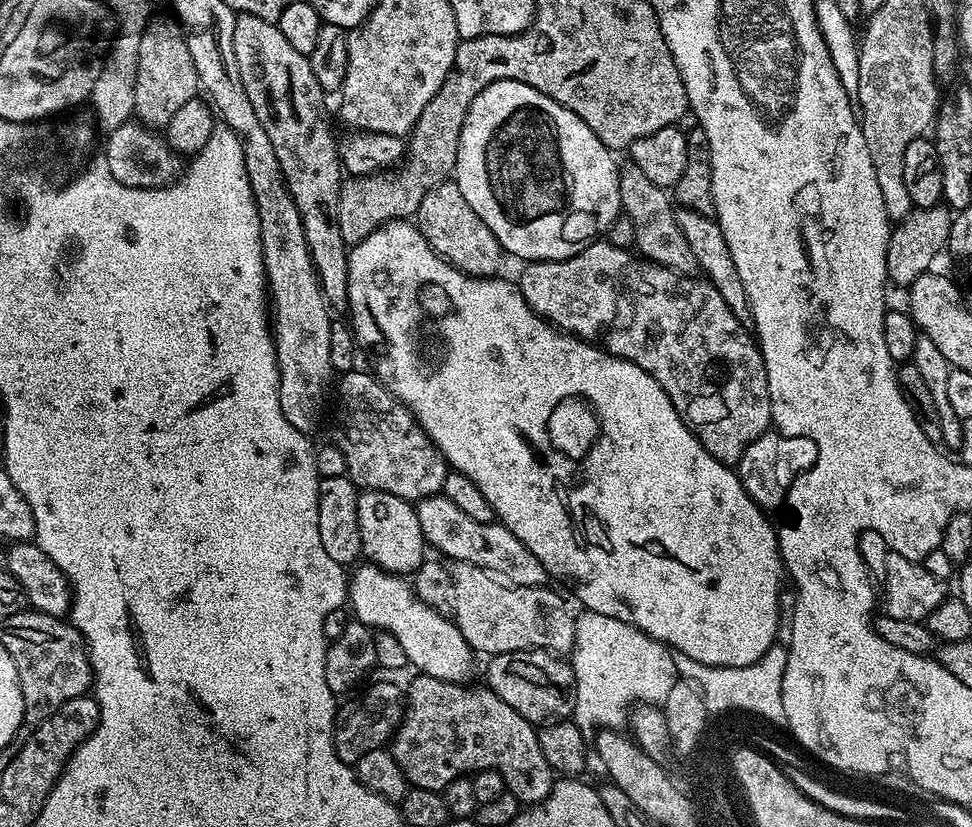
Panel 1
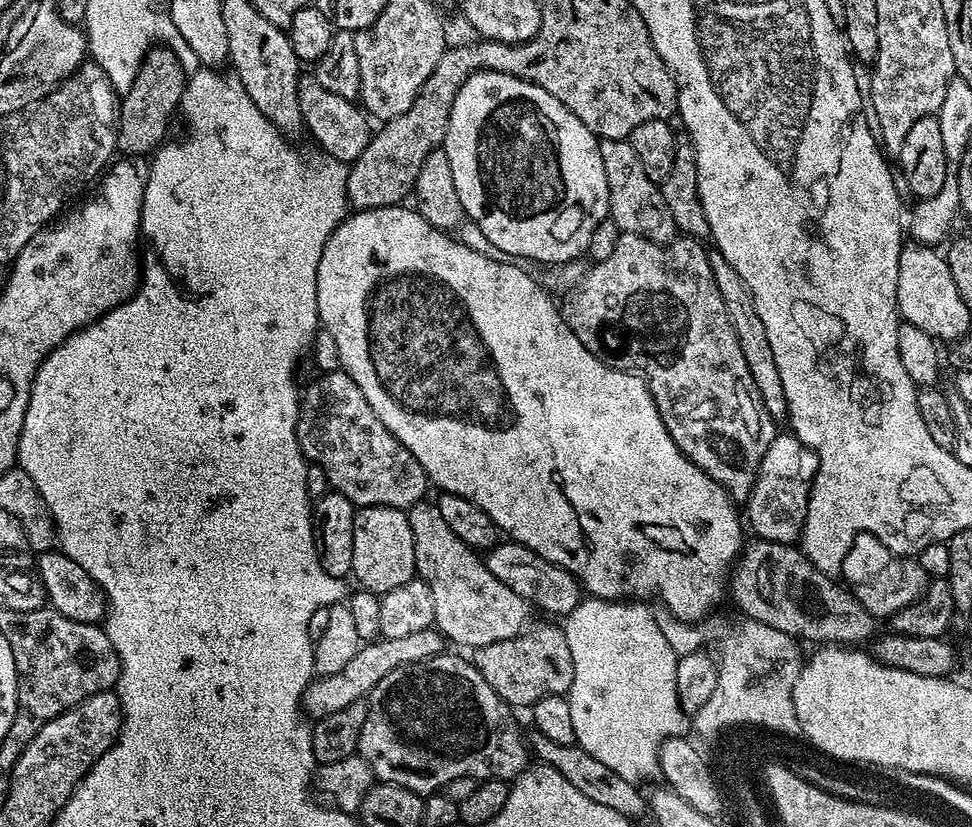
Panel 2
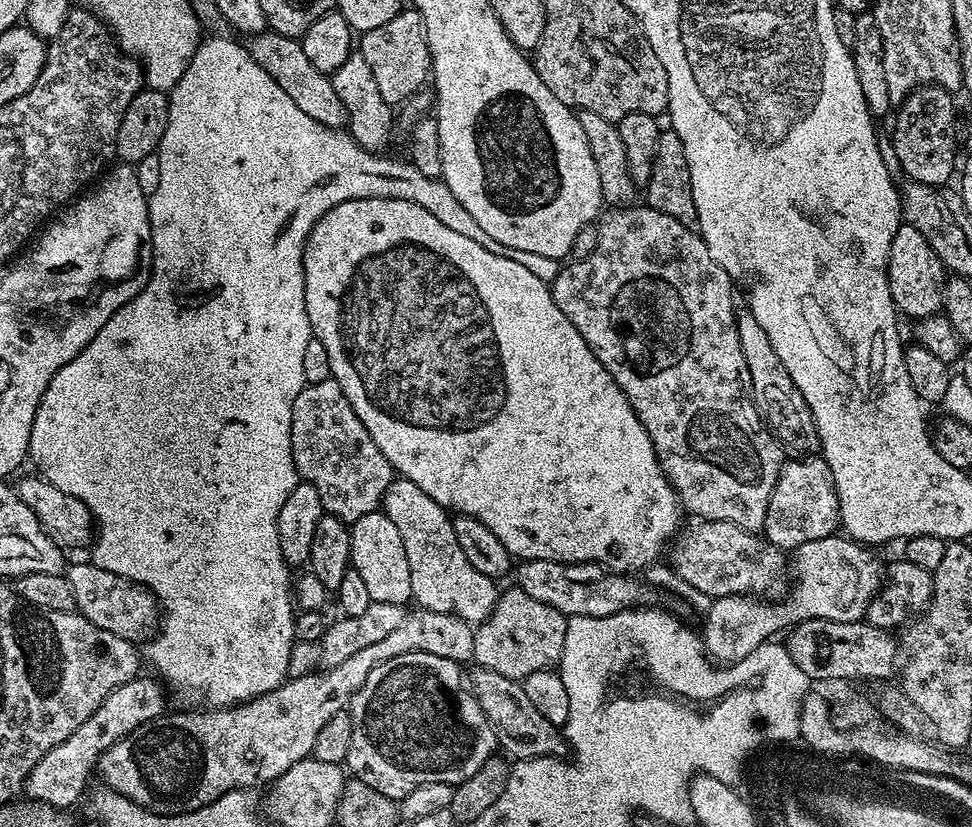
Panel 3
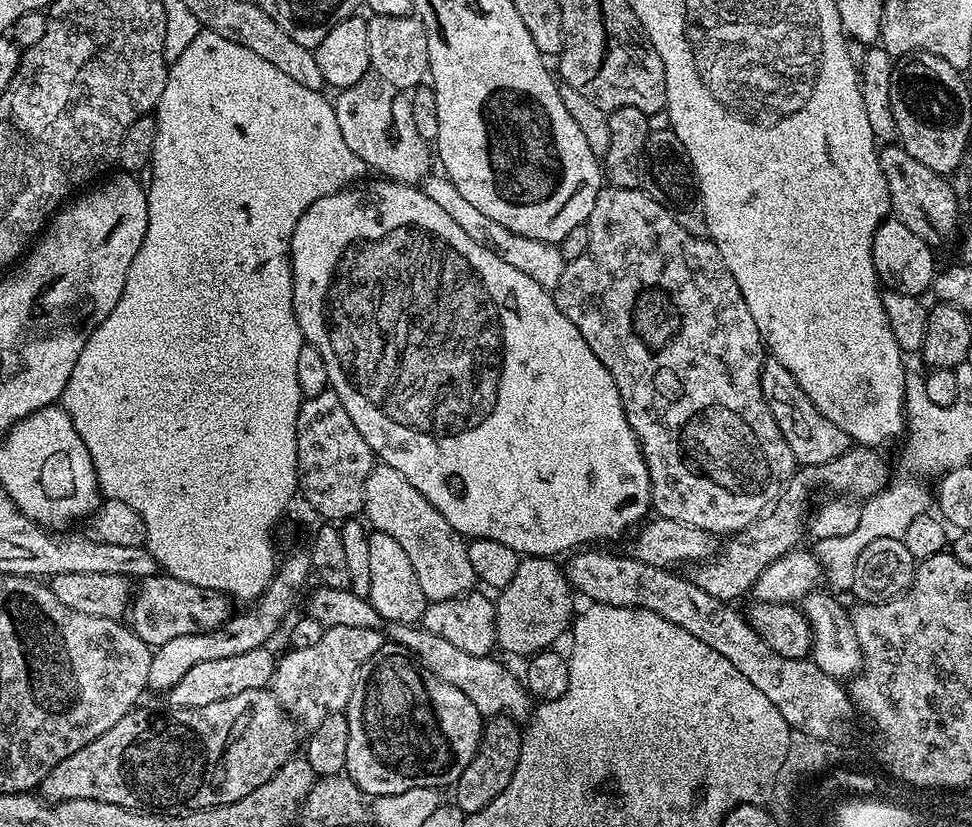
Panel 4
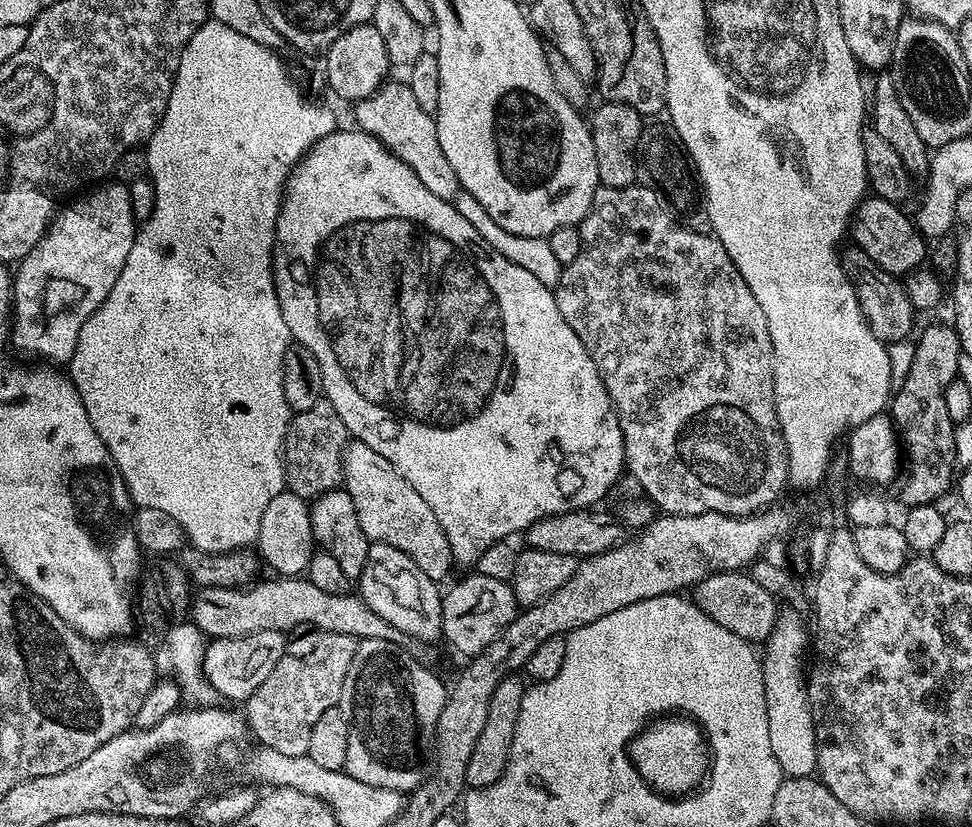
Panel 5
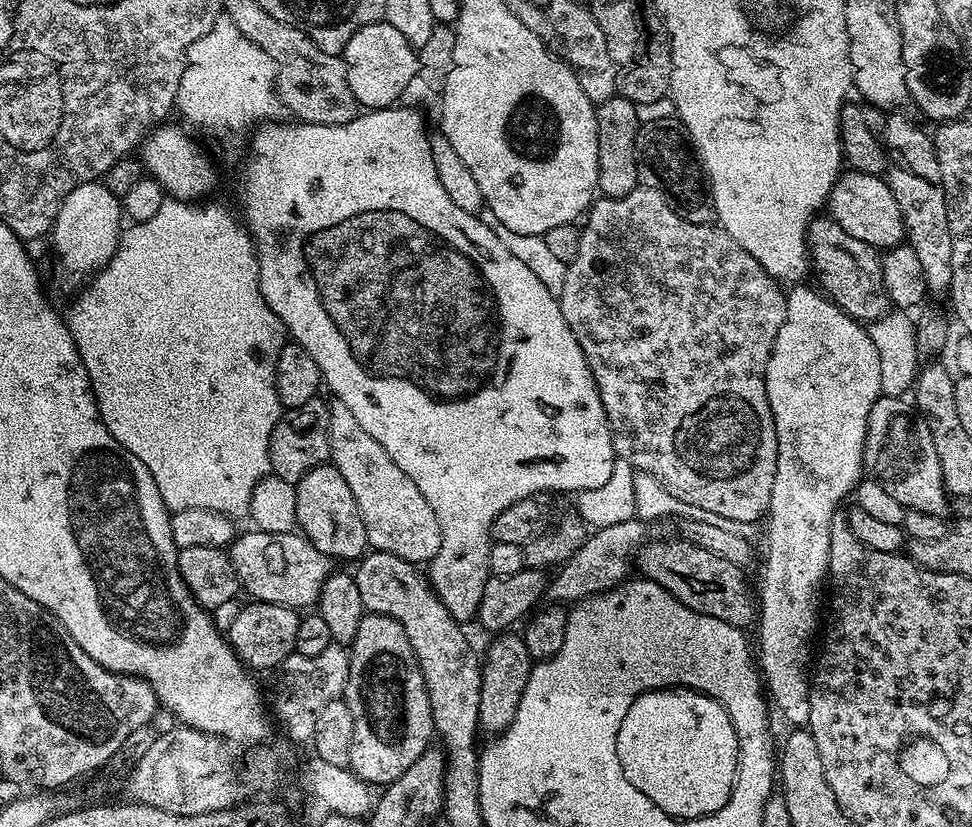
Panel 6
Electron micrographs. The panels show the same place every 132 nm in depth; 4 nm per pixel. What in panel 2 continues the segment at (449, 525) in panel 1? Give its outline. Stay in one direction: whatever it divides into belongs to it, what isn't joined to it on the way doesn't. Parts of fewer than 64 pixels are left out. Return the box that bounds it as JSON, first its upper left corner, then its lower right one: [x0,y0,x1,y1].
[486,542,582,618]

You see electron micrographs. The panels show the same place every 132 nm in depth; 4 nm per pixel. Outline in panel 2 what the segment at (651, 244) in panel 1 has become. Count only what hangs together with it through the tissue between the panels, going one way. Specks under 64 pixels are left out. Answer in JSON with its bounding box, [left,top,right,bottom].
[599,140,676,244]

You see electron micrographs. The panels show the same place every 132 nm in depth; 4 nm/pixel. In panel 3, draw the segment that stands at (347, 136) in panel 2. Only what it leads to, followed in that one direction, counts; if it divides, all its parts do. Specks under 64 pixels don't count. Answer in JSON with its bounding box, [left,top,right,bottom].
[246,30,348,130]

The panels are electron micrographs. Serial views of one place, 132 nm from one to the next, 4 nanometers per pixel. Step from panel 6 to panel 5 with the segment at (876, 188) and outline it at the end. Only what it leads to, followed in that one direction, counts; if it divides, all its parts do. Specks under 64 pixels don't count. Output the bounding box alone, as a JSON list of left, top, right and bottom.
[850,194,926,278]

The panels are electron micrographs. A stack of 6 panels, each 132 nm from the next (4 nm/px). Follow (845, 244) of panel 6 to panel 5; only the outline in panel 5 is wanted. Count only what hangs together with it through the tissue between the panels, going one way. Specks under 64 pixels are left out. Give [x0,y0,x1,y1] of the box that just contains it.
[842,247,918,344]

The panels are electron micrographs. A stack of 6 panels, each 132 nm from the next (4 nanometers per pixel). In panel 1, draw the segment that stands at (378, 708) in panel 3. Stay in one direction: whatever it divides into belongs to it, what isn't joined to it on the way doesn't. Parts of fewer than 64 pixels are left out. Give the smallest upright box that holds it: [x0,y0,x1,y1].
[390,674,554,805]

